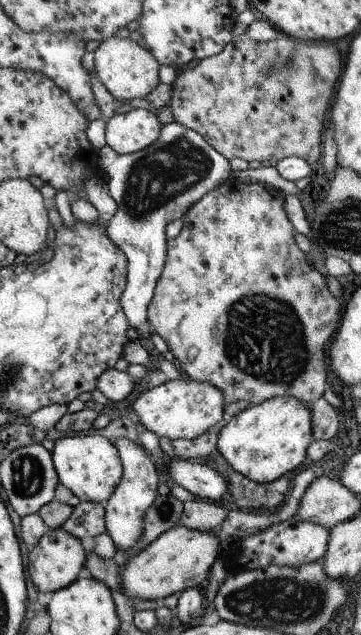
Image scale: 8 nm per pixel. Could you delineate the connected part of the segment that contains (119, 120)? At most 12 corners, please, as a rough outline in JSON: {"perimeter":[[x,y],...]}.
{"perimeter":[[127,107],[107,121],[106,145],[117,154],[151,146],[159,115]]}

